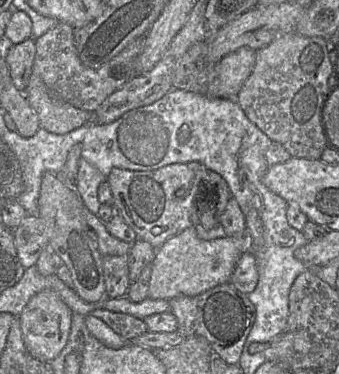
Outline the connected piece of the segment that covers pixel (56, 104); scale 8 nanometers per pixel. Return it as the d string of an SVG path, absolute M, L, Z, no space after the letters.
M32 73L24 94L38 116L40 127L54 134L66 134L92 122L92 113L54 99L43 81Z

